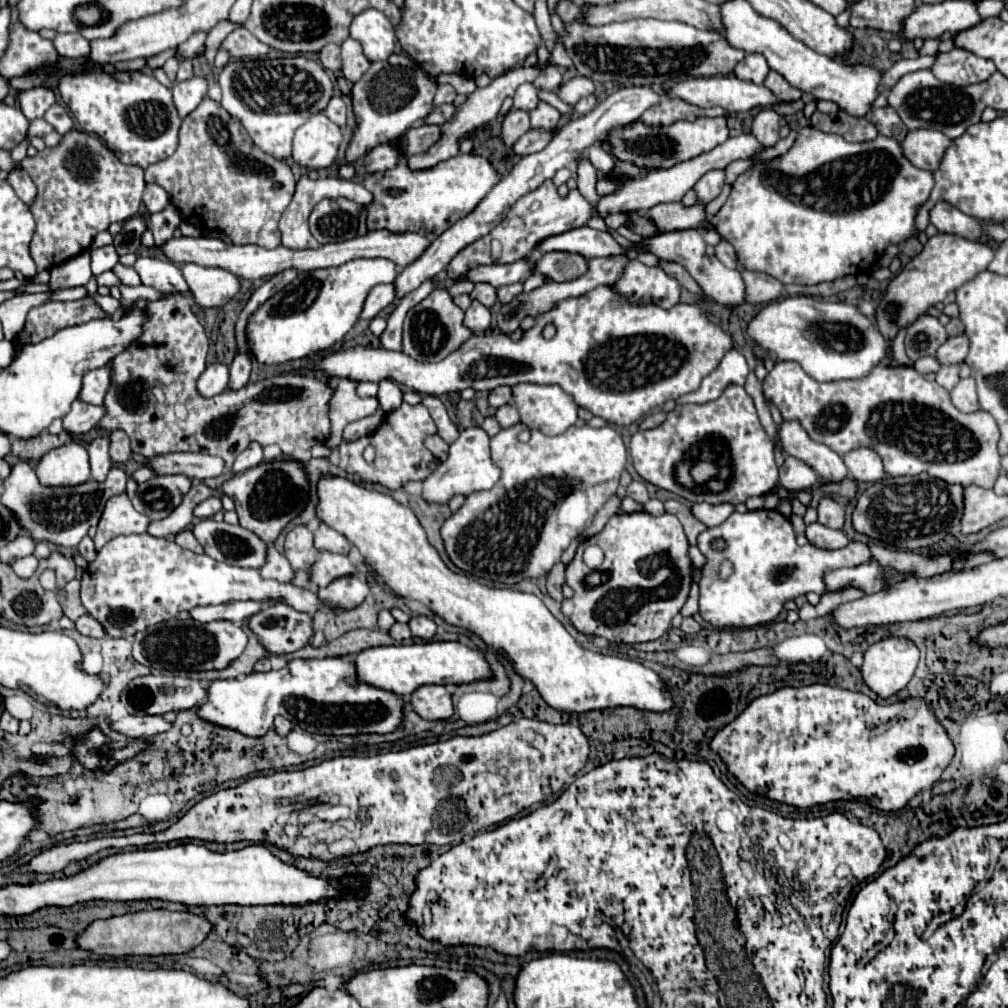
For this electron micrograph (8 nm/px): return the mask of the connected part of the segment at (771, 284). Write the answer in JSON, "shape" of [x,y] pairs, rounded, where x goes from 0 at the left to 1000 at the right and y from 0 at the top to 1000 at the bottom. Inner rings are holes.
{"shape":[[[734,267],[734,273],[738,273],[738,283],[740,283],[738,299],[740,301],[762,301],[776,293],[778,283],[760,271]]]}

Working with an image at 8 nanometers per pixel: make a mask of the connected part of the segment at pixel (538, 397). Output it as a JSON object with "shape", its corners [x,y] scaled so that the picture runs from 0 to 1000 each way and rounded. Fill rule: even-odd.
{"shape":[[[514,380],[508,390],[518,420],[542,432],[560,430],[573,416],[571,398],[556,382]]]}

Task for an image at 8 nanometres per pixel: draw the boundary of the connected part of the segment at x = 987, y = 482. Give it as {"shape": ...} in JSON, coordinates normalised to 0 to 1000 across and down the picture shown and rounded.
{"shape":[[[774,358],[756,378],[758,394],[766,398],[778,416],[792,416],[802,432],[821,441],[831,451],[839,451],[851,443],[867,445],[875,455],[879,469],[889,471],[911,471],[919,467],[929,475],[937,475],[944,481],[970,481],[970,483],[986,483],[988,473],[994,467],[992,449],[990,449],[990,422],[978,408],[954,410],[950,408],[940,394],[940,388],[929,382],[927,378],[919,378],[905,364],[875,364],[869,362],[857,376],[835,376],[812,380],[806,376],[792,360]]]}

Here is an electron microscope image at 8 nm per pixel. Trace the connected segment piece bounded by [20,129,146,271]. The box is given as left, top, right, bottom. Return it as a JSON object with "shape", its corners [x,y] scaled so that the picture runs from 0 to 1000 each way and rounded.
{"shape":[[[73,128],[62,134],[56,146],[46,146],[36,156],[20,160],[20,164],[38,188],[34,201],[28,203],[36,217],[30,253],[38,269],[56,265],[79,249],[85,249],[93,235],[105,229],[109,221],[121,221],[135,213],[145,186],[139,166],[121,164],[97,136]]]}

